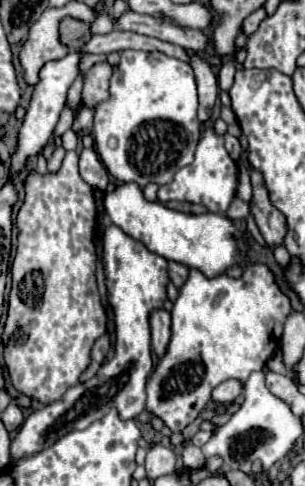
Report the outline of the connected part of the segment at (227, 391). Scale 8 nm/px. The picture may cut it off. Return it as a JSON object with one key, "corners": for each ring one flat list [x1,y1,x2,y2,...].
{"corners":[[228,379,224,383,220,383,214,391,212,391,212,399,216,403,232,403,240,393,242,393,244,385,238,379]]}

